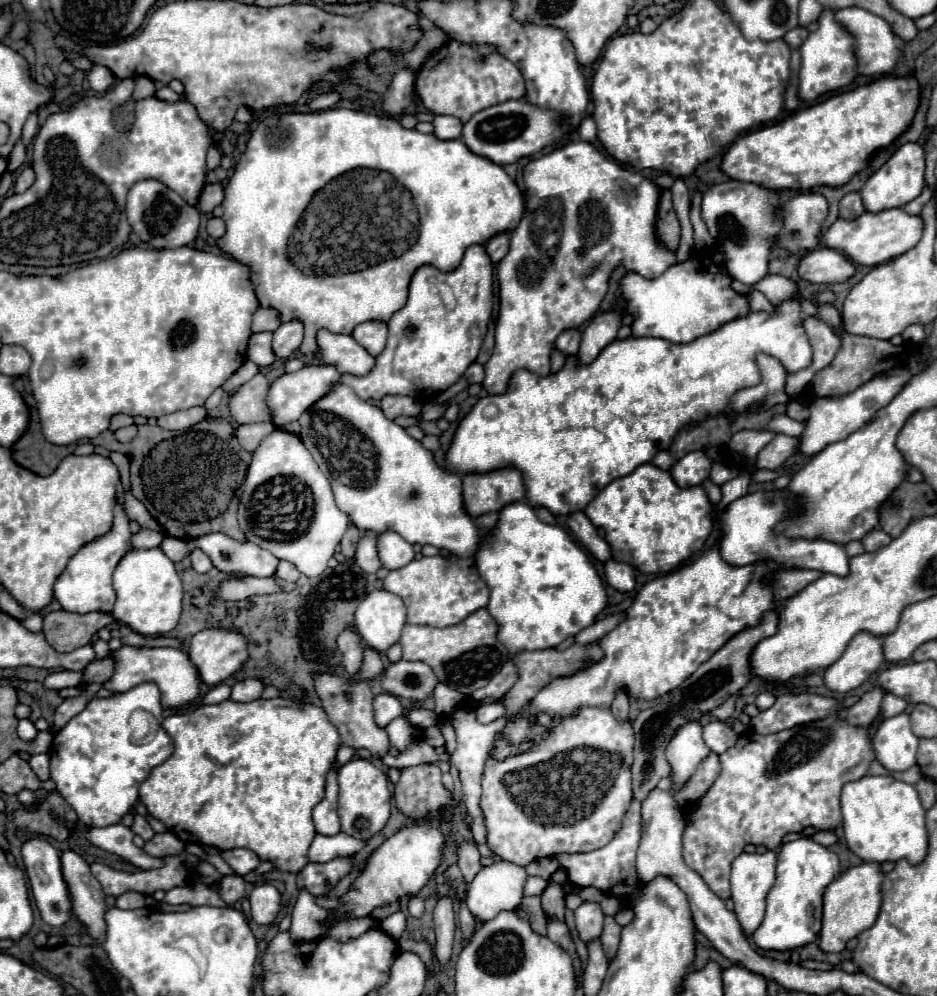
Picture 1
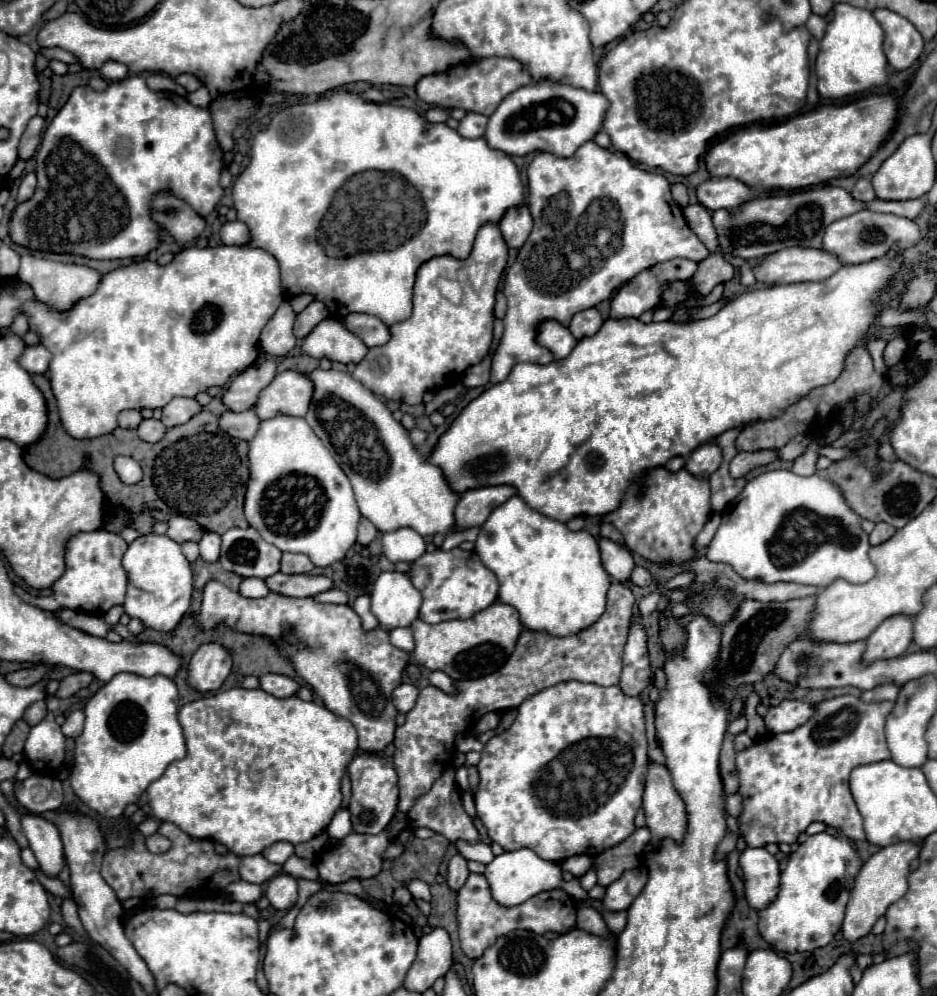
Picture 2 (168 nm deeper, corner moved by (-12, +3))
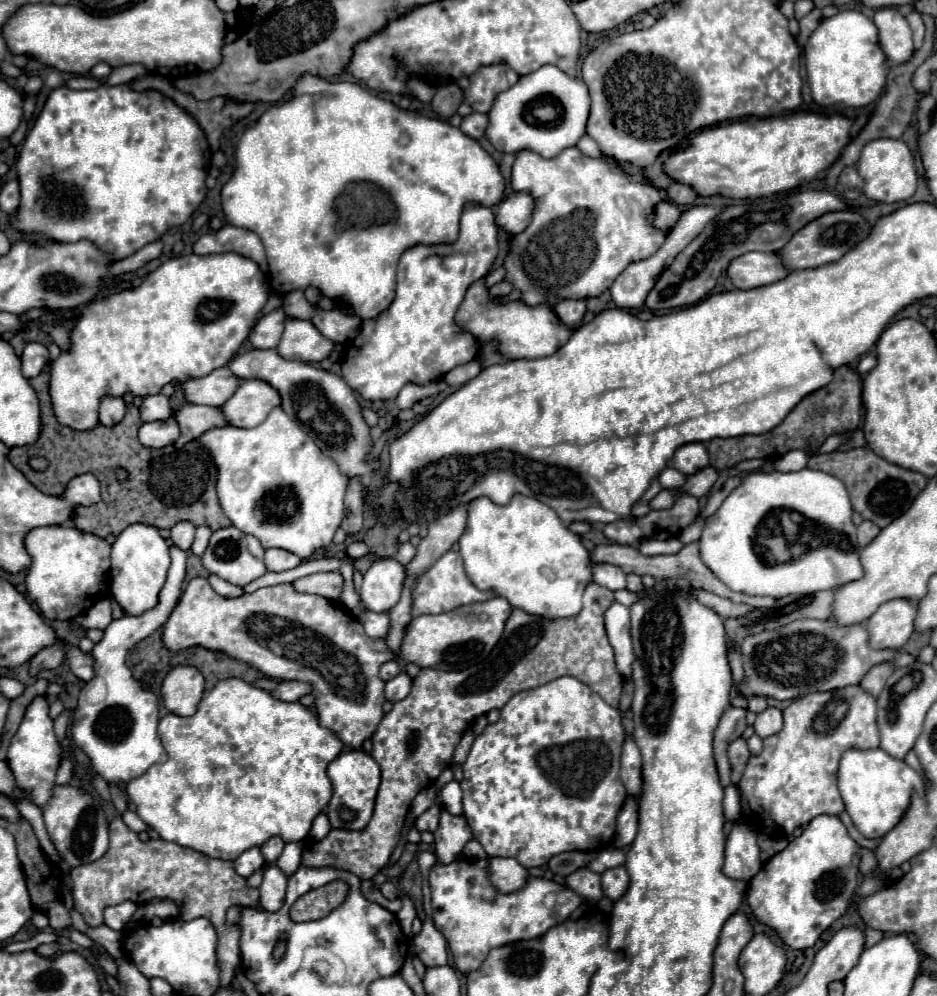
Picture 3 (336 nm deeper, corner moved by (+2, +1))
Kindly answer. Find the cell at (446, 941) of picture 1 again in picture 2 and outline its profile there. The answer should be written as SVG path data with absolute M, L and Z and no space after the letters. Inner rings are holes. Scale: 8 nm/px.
M454 855L448 865L448 887L456 893L468 879L468 861L462 855Z

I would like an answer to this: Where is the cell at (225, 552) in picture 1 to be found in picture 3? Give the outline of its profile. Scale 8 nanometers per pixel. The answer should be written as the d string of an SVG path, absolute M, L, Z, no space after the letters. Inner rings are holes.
M224 527L220 531L214 531L214 535L210 537L210 543L202 555L202 565L222 577L224 581L232 583L232 585L238 585L238 587L244 587L248 583L252 583L254 579L262 577L266 573L266 565L264 565L264 547L260 545L260 541L236 527Z

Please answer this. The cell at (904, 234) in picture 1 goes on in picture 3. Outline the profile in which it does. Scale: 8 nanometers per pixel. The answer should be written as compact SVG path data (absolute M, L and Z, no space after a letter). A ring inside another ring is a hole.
M832 211L824 213L822 217L814 219L812 223L806 223L792 239L778 251L780 261L786 271L800 271L808 267L820 267L824 263L832 263L844 255L844 251L852 249L862 237L866 237L870 231L870 223L866 223L858 213L854 211Z

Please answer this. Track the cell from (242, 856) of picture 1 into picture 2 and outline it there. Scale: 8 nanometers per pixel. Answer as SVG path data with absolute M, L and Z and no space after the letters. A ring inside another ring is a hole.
M274 843L274 845L266 847L266 849L262 851L262 855L264 855L270 863L282 865L290 855L294 855L294 845L290 845L290 843Z

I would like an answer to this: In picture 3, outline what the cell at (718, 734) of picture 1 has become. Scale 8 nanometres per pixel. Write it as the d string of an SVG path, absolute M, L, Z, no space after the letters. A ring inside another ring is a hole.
M740 737L736 741L730 743L728 747L728 759L730 759L730 767L732 767L732 783L738 783L742 777L742 771L750 759L750 751L746 741Z

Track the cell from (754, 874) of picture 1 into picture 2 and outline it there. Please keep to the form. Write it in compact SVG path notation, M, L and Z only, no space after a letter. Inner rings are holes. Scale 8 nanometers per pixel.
M746 847L740 855L740 869L744 873L746 901L752 909L762 911L776 901L780 893L780 867L774 855L764 847Z

